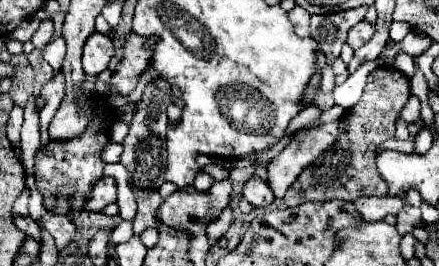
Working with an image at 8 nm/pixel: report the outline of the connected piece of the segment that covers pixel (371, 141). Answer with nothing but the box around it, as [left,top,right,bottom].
[284,67,410,207]

